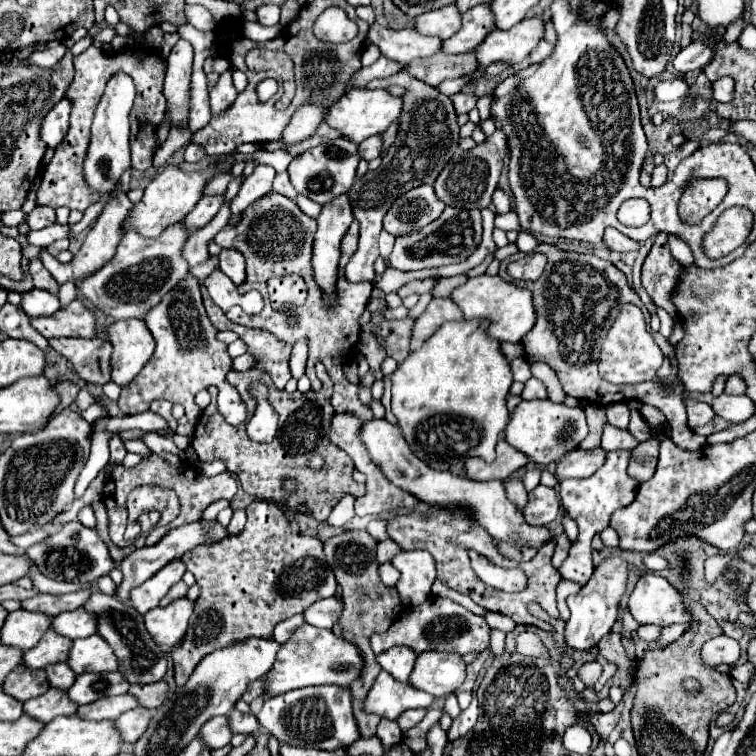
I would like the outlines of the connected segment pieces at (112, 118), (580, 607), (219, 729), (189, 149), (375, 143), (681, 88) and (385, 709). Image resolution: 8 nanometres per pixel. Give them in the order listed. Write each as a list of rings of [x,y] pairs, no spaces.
[[[120,71],[108,81],[106,91],[98,103],[94,123],[92,123],[92,139],[90,139],[86,159],[84,159],[84,179],[88,187],[94,189],[96,193],[110,193],[118,185],[124,171],[130,169],[130,147],[128,147],[130,119],[128,115],[130,115],[134,97],[136,97],[136,87],[134,87],[132,77]]]
[[[610,555],[594,569],[588,583],[576,595],[568,597],[568,607],[572,613],[570,619],[566,621],[566,633],[564,633],[568,647],[586,651],[586,649],[598,645],[598,641],[610,633],[610,629],[618,617],[618,607],[620,607],[620,599],[626,591],[626,583],[628,583],[626,559],[620,555]]]
[[[218,715],[218,717],[210,719],[210,723],[206,723],[206,727],[202,727],[200,737],[212,749],[228,745],[230,739],[232,739],[232,731],[230,731],[230,725],[228,725],[228,715]]]
[[[188,143],[188,145],[186,145],[184,159],[186,159],[188,163],[196,163],[196,161],[200,161],[204,155],[206,155],[206,151],[204,151],[202,145],[198,145],[198,143]]]
[[[374,135],[374,137],[366,139],[366,143],[360,143],[358,145],[358,151],[360,151],[362,159],[372,161],[372,159],[380,157],[380,153],[382,153],[382,141],[384,141],[382,135]]]
[[[666,79],[666,81],[660,81],[660,83],[662,83],[662,93],[658,93],[658,85],[656,85],[654,87],[654,97],[662,103],[670,103],[670,101],[676,101],[676,99],[682,99],[682,97],[690,95],[686,81]]]
[[[380,671],[376,683],[372,685],[366,697],[366,711],[388,719],[398,719],[402,711],[414,707],[430,707],[432,703],[434,703],[434,695],[428,695],[412,687],[408,681],[406,683],[396,681],[386,671]]]

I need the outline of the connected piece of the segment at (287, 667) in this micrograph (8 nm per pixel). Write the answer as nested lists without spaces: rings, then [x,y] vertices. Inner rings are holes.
[[[302,625],[288,643],[282,645],[274,667],[268,671],[266,687],[268,695],[280,695],[298,687],[310,685],[340,685],[350,687],[364,671],[364,657],[354,641],[348,641],[328,629],[318,629],[312,625]]]

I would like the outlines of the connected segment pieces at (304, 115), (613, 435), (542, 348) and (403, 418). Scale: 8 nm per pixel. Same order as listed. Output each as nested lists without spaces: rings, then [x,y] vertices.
[[[304,105],[294,113],[294,119],[284,131],[284,143],[296,143],[312,135],[322,121],[322,109],[314,105]]]
[[[606,425],[602,434],[602,447],[606,451],[614,451],[614,449],[634,449],[638,445],[638,439],[634,439],[634,435],[630,431],[622,431],[616,429],[612,425]]]
[[[540,243],[536,247],[538,253],[548,257],[544,273],[536,281],[516,281],[520,287],[526,287],[534,295],[536,307],[536,325],[534,329],[522,339],[524,355],[530,363],[546,363],[558,375],[562,389],[566,395],[584,399],[596,405],[610,405],[610,403],[626,403],[626,401],[640,401],[660,409],[670,427],[672,427],[672,441],[682,449],[698,449],[706,445],[706,437],[688,431],[686,425],[686,407],[682,401],[682,387],[674,387],[674,395],[662,395],[656,383],[642,383],[642,385],[612,385],[606,383],[598,373],[598,357],[600,347],[606,339],[608,329],[612,327],[614,319],[618,317],[624,303],[634,303],[642,309],[644,317],[650,317],[648,309],[642,305],[640,297],[628,285],[626,275],[596,255],[582,255],[560,251],[554,245]]]
[[[488,319],[444,323],[392,373],[392,413],[416,457],[430,459],[428,419],[434,419],[434,415],[448,415],[452,419],[472,419],[474,429],[480,433],[476,445],[472,445],[466,455],[480,455],[486,461],[494,459],[498,435],[510,421],[506,397],[514,379],[510,361],[500,349],[500,341],[486,333],[488,323]]]

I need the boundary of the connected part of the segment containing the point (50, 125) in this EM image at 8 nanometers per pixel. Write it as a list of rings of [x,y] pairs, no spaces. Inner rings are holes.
[[[62,99],[46,115],[42,123],[42,139],[48,143],[50,149],[56,149],[60,141],[66,137],[68,127],[70,127],[70,111],[72,111],[70,99]]]

